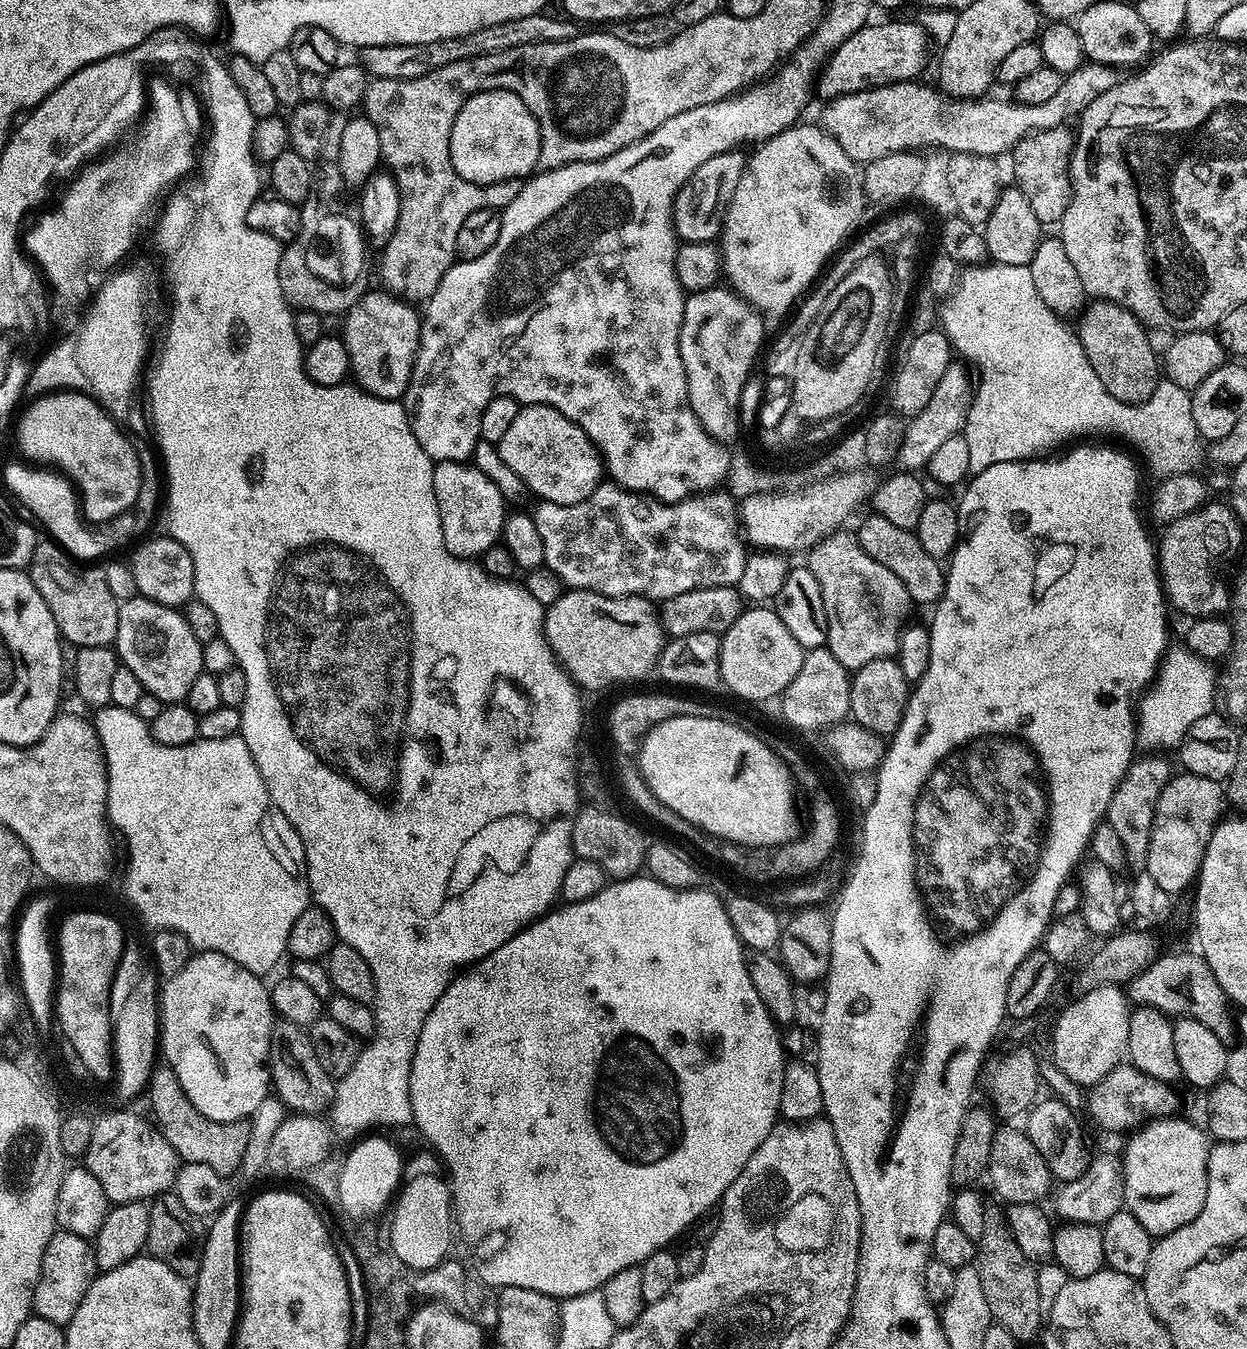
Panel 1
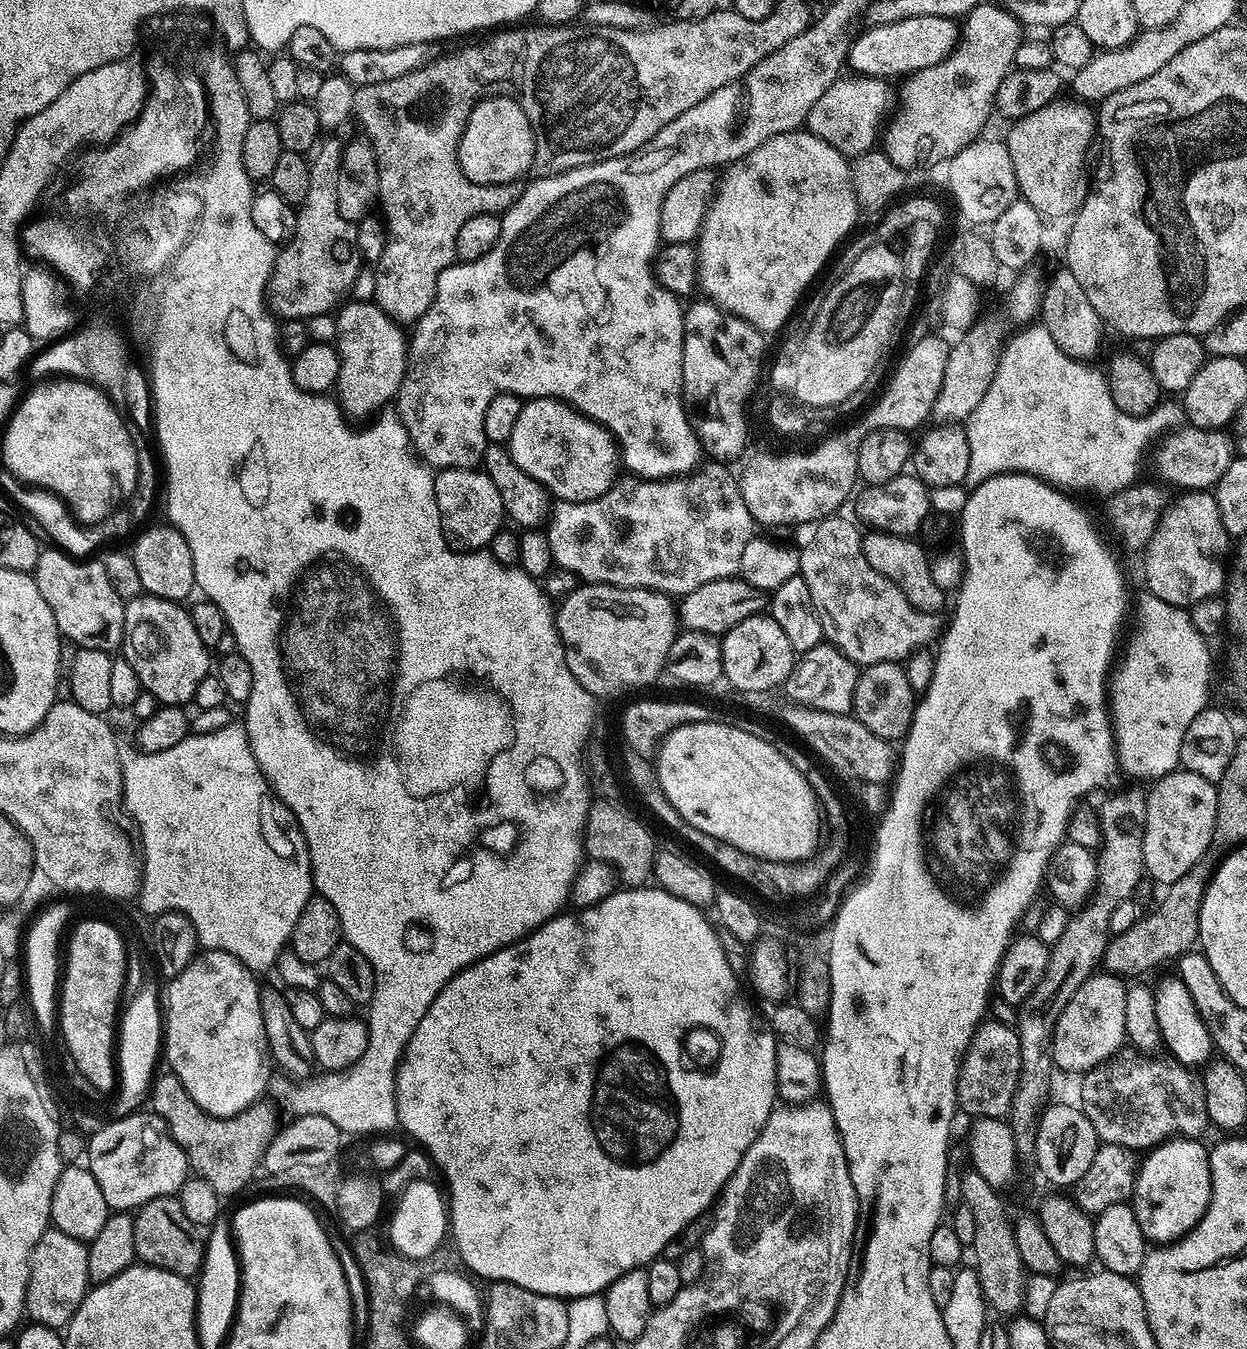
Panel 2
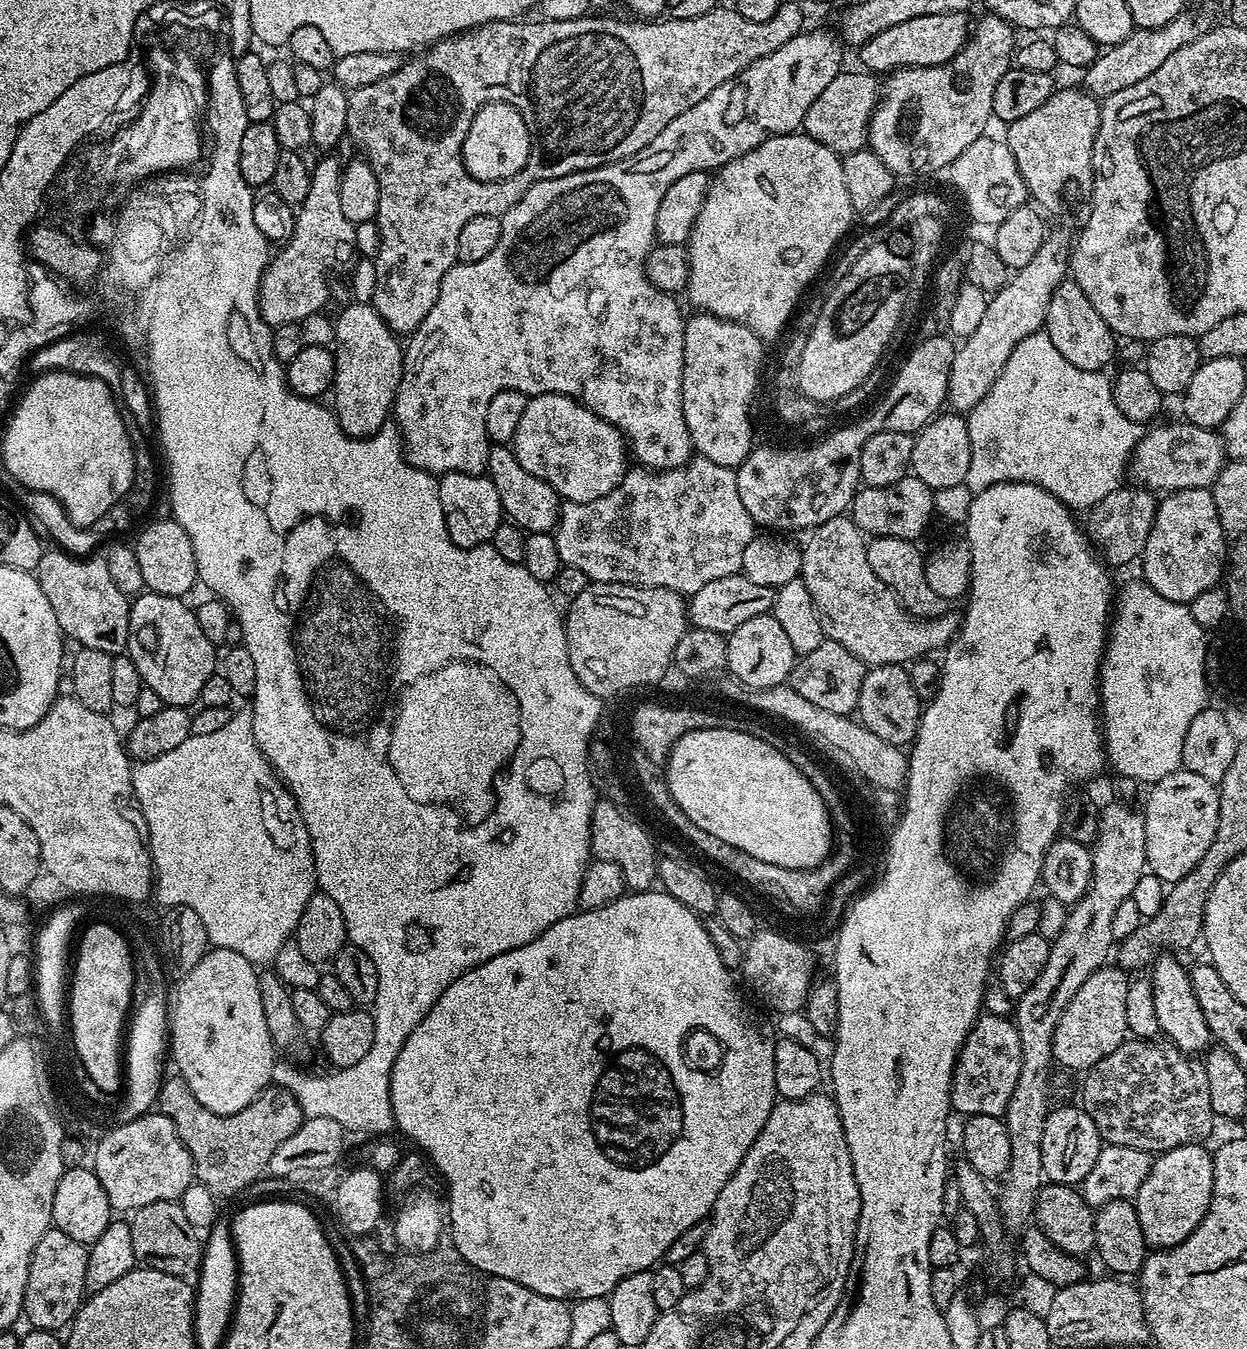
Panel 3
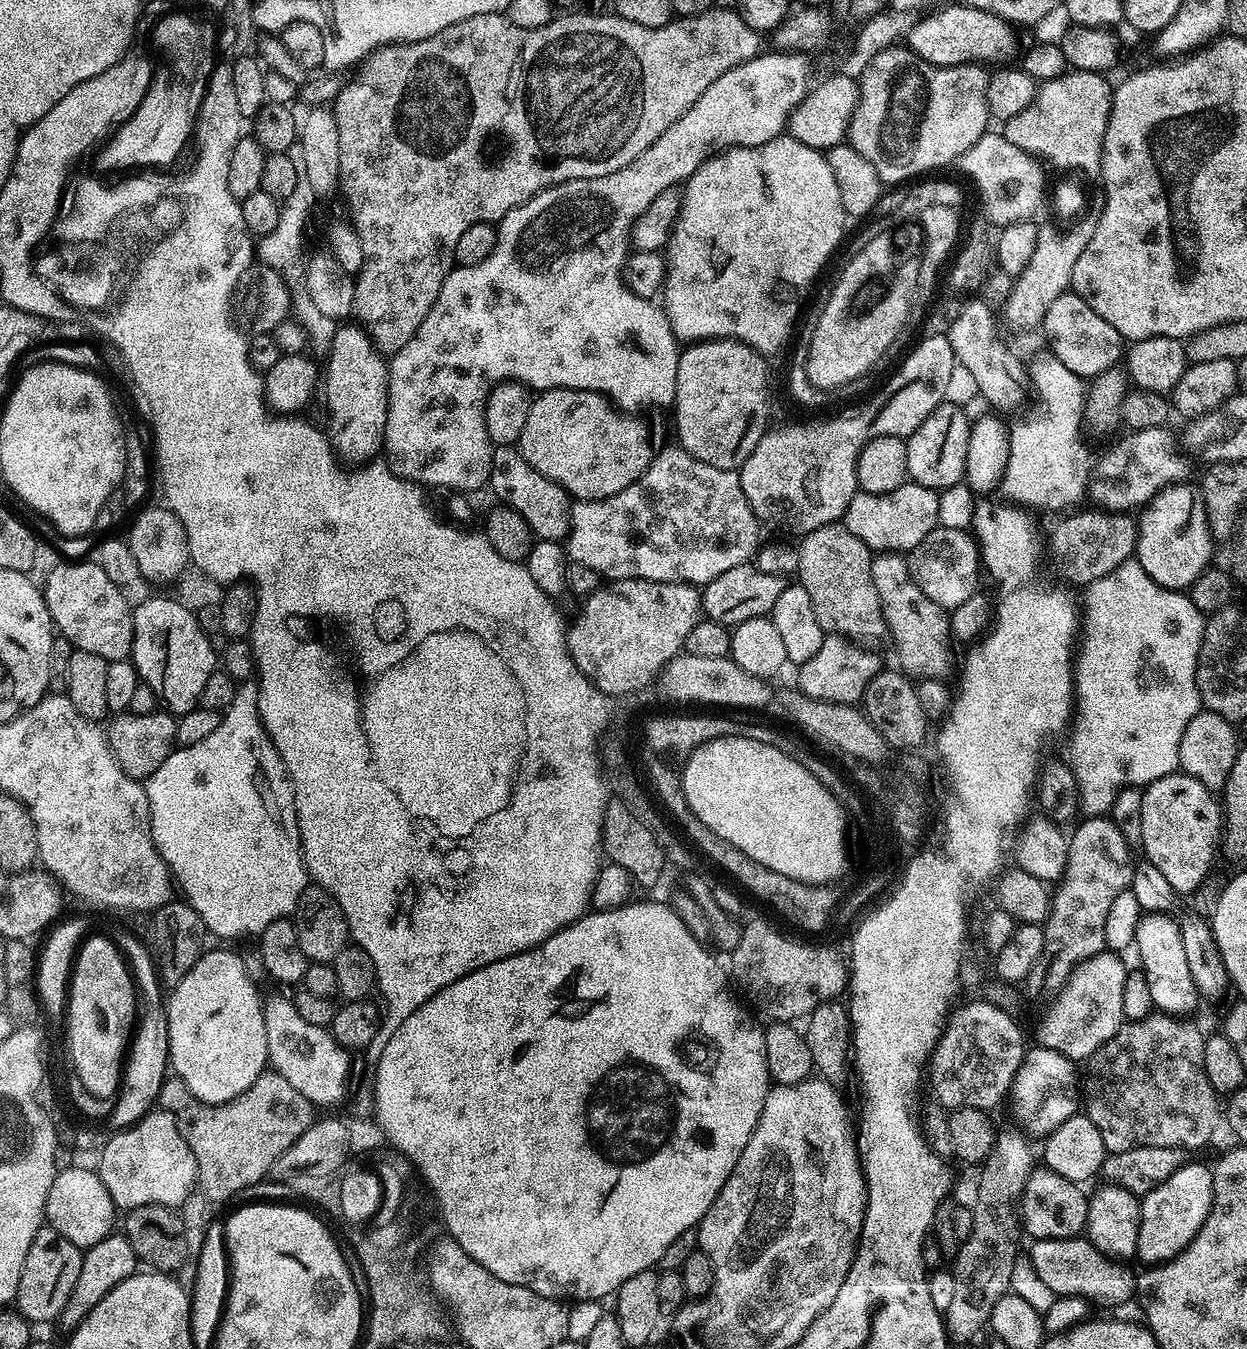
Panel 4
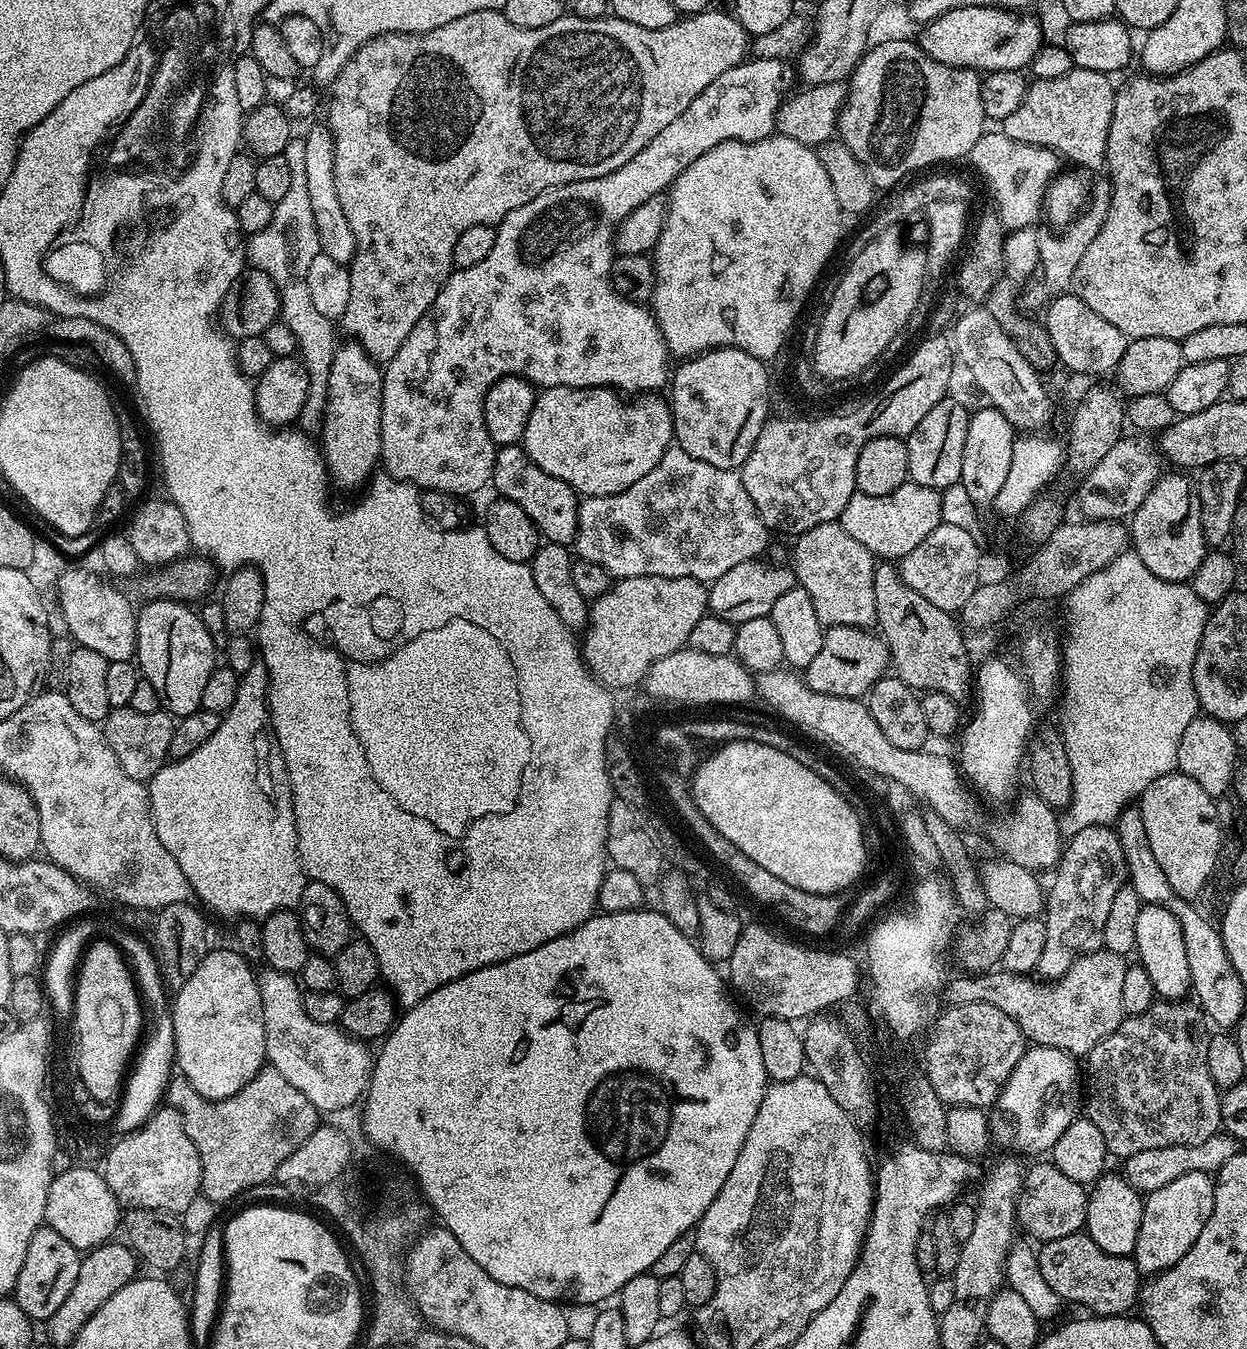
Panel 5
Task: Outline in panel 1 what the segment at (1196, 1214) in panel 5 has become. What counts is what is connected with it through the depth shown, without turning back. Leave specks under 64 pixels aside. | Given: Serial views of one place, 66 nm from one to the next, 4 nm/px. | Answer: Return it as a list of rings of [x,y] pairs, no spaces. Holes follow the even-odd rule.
[[[1165,1118],[1143,1125],[1122,1155],[1124,1208],[1154,1238],[1194,1222],[1202,1202],[1206,1202],[1210,1140],[1203,1127],[1195,1128],[1190,1121],[1180,1119]]]

